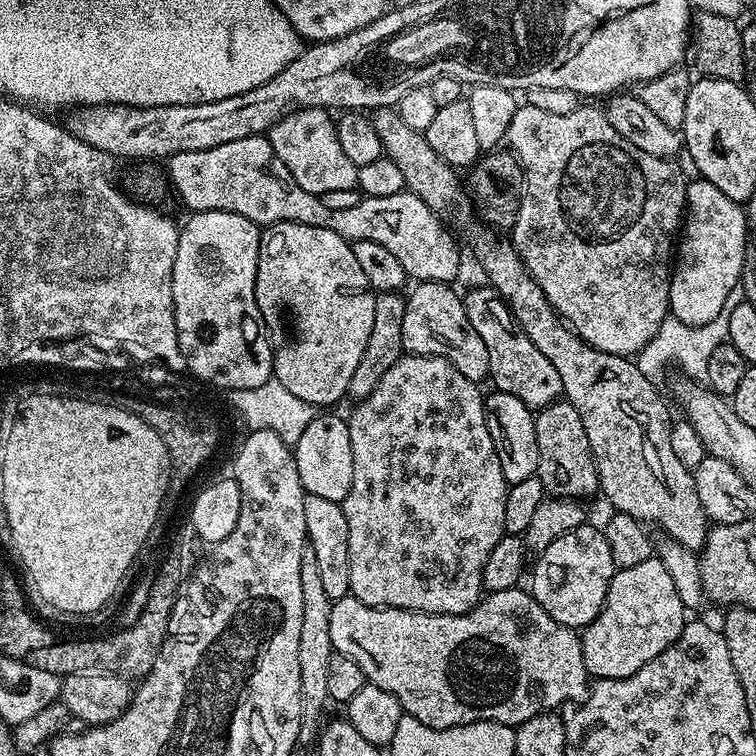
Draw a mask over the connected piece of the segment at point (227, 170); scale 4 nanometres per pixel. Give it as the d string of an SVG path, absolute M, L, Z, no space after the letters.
M267 135L238 138L238 142L214 146L214 150L174 154L168 157L166 167L171 191L176 191L177 198L188 207L189 213L226 210L242 214L242 218L250 218L250 222L261 226L298 222L329 228L349 242L378 242L378 246L386 246L386 250L402 262L406 274L416 282L433 280L451 285L460 272L461 245L457 237L449 231L445 221L422 202L422 198L405 190L386 198L364 196L358 206L350 206L350 210L329 210L322 206L319 196L302 190L302 186L294 182L294 174L290 174L286 162L274 154L274 146Z

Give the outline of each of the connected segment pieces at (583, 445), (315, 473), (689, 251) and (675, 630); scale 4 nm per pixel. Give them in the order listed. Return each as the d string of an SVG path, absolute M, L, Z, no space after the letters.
M563 398L556 400L550 406L539 409L535 413L534 434L538 438L538 470L545 493L549 497L562 500L587 501L587 496L597 495L600 492L600 475L594 462L594 454L590 450L590 438L586 438L586 426L582 426L582 418L578 415L578 410Z
M317 414L310 422L302 436L294 446L298 478L302 478L302 486L309 496L327 498L329 502L343 504L346 494L350 494L350 482L354 482L354 450L350 450L350 430L347 419L341 416L323 416Z
M688 180L686 219L670 272L668 306L671 315L677 316L688 326L706 326L706 322L712 322L718 316L730 290L734 290L744 273L744 243L748 240L748 231L748 217L737 201L726 198L726 194L722 194L722 190L718 190L718 186L709 180Z
M660 559L617 570L612 576L604 609L580 636L589 677L596 680L630 678L630 674L642 670L646 662L658 658L662 650L671 646L682 634L685 623L684 603L678 598L670 570L666 570Z

